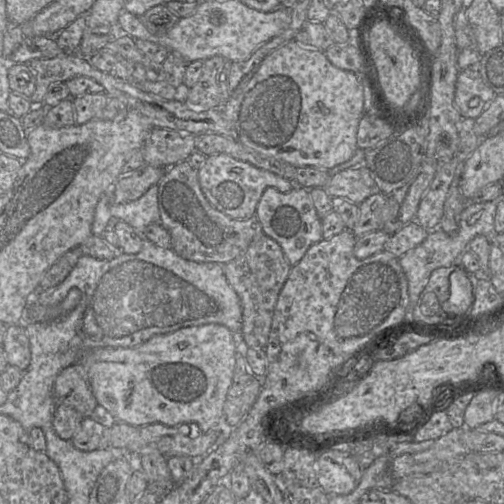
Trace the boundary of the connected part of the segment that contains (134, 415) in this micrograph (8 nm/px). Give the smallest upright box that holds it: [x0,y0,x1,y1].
[81,324,239,430]

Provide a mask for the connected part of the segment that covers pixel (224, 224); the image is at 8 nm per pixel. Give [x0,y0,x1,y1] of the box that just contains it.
[156,161,264,265]

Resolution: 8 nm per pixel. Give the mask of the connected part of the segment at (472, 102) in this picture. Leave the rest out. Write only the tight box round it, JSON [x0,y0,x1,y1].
[454,70,497,118]

